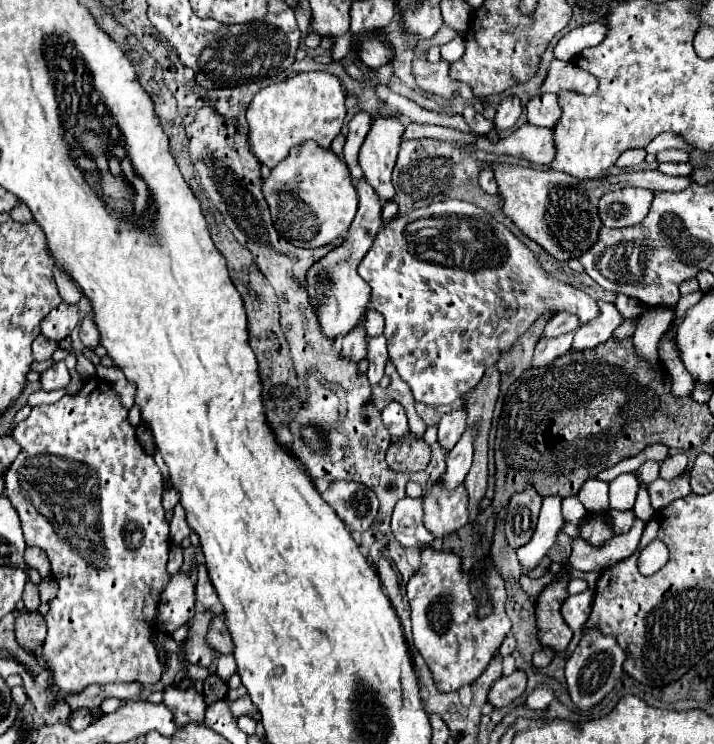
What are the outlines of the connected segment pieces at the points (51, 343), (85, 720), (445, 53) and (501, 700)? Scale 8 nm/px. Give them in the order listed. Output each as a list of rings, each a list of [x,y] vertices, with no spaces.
[[[38,336],[34,342],[32,342],[32,352],[34,352],[34,360],[36,362],[42,362],[42,360],[48,360],[54,350],[58,348],[58,342],[56,340],[48,340],[46,336]]]
[[[86,710],[72,712],[72,716],[70,716],[70,726],[72,728],[86,728],[90,722],[92,722],[92,718],[90,718],[90,712],[86,712]]]
[[[456,36],[454,40],[442,44],[442,58],[448,60],[448,62],[454,62],[454,60],[460,60],[464,56],[464,38],[462,36]]]
[[[514,670],[510,676],[502,676],[494,682],[488,692],[488,702],[496,708],[504,708],[520,698],[526,690],[526,674],[522,670]]]

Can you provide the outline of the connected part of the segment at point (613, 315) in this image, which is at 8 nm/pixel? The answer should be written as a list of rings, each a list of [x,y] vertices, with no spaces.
[[[598,302],[598,306],[600,306],[600,316],[594,322],[584,324],[576,330],[574,344],[572,344],[574,352],[584,350],[584,348],[594,348],[594,346],[610,340],[614,330],[624,322],[622,314],[616,310],[614,304]]]

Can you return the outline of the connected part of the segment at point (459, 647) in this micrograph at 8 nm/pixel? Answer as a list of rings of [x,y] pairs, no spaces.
[[[430,548],[422,550],[420,568],[408,582],[414,646],[432,670],[434,684],[440,692],[456,692],[462,686],[474,684],[490,664],[492,656],[498,652],[504,636],[510,632],[510,620],[504,612],[506,590],[500,574],[490,568],[488,580],[484,580],[494,604],[494,612],[484,620],[476,618],[476,600],[470,594],[468,582],[470,574],[460,570],[458,556],[434,552]]]

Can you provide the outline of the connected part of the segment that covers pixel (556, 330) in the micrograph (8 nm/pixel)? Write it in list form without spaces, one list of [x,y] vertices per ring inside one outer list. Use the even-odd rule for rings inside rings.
[[[556,312],[556,314],[548,320],[548,324],[546,324],[546,328],[544,328],[544,336],[546,336],[546,338],[554,338],[554,336],[560,336],[560,334],[572,332],[572,330],[576,330],[578,326],[580,326],[578,316],[572,316],[570,312]]]

